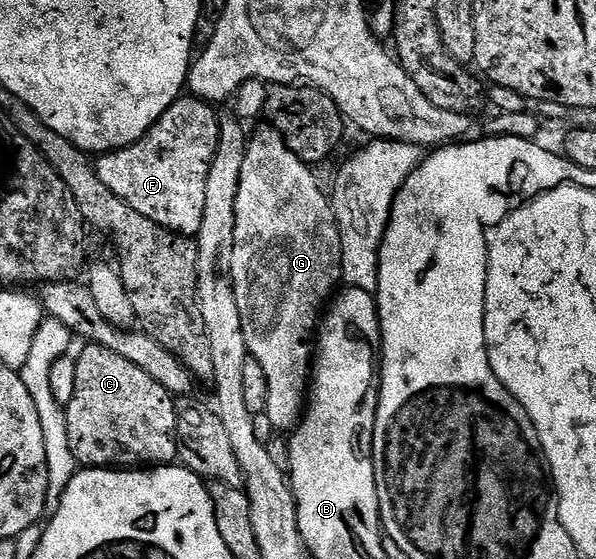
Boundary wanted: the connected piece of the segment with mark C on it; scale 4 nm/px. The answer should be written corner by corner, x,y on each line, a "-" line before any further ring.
87,344
83,353
75,356
77,383
73,389
73,402
65,406
69,450
73,450
76,465
83,468
115,468
116,466
167,466
178,457
175,441
177,430
177,400
141,366
121,358
113,350
100,344

